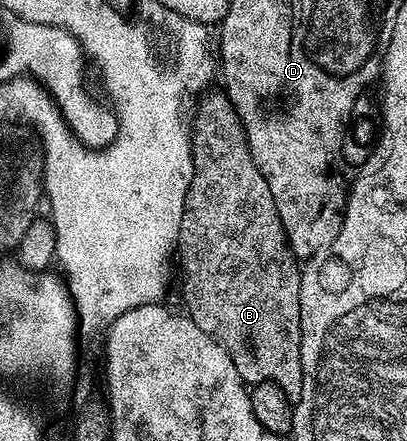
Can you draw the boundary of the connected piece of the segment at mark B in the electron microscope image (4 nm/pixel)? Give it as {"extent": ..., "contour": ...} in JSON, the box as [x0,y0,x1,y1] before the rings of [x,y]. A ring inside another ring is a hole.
{"extent":[176,89,303,405],"contour":[[[213,89],[200,96],[191,119],[191,138],[193,140],[193,180],[187,189],[187,201],[183,209],[183,221],[177,238],[176,254],[181,254],[181,287],[185,290],[185,307],[189,318],[203,329],[216,343],[221,343],[223,349],[235,361],[235,369],[239,377],[247,385],[254,383],[270,383],[279,385],[283,393],[287,393],[289,402],[296,405],[303,393],[303,369],[301,368],[301,306],[299,305],[299,289],[301,288],[301,267],[285,236],[283,225],[279,221],[279,213],[275,209],[275,197],[271,197],[271,189],[267,189],[267,181],[263,181],[263,173],[259,173],[255,161],[251,157],[251,149],[247,143],[245,130],[239,117],[224,90]]]}

